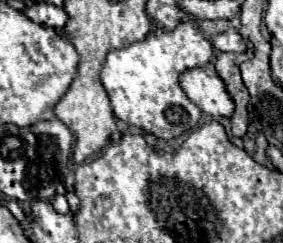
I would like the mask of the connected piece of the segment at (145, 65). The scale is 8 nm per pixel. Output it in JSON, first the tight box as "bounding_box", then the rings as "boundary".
{"bounding_box":[100,21,214,139],"boundary":[[[182,21],[172,31],[164,31],[160,27],[154,27],[144,41],[138,41],[138,43],[132,43],[128,47],[122,47],[122,49],[108,53],[108,59],[104,63],[100,79],[102,79],[108,95],[110,95],[114,115],[118,119],[122,119],[124,123],[134,125],[138,129],[144,129],[146,133],[152,133],[160,139],[174,139],[186,131],[192,131],[198,125],[202,111],[182,91],[180,73],[184,73],[186,69],[204,67],[206,63],[210,63],[210,59],[214,55],[212,49],[214,49],[214,45],[208,37],[204,37],[202,29],[194,27],[192,21]]]}

